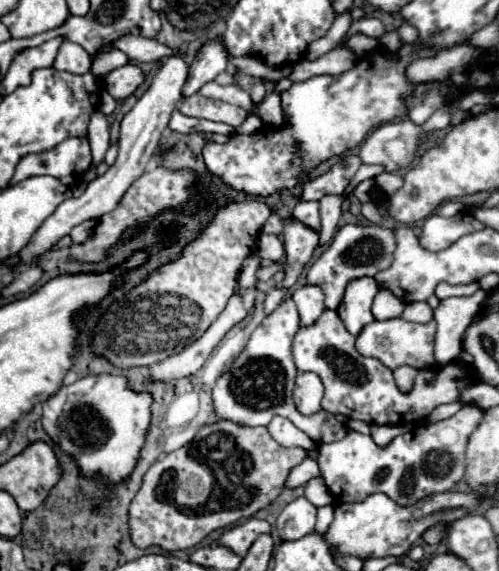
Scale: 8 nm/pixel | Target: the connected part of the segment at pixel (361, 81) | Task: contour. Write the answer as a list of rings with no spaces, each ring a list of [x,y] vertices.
[[[404,46],[394,56],[378,52],[364,58],[338,78],[316,76],[294,82],[290,90],[282,92],[282,110],[288,128],[268,128],[250,136],[234,134],[228,144],[208,142],[204,146],[208,172],[248,194],[268,196],[282,188],[294,188],[300,172],[310,172],[320,162],[344,154],[348,148],[358,146],[370,130],[406,114],[402,96],[412,90],[412,84],[406,80],[404,70],[412,60],[422,56],[432,56],[432,48]]]

